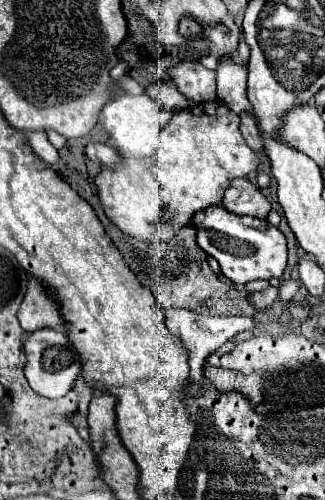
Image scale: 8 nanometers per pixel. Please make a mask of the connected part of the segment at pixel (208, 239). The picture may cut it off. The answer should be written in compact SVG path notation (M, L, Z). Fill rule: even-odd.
M211 206L195 214L191 226L197 230L199 246L219 262L221 272L231 282L245 284L257 278L271 280L283 276L287 266L287 242L285 236L267 220L251 216L235 216L227 212L223 206Z

